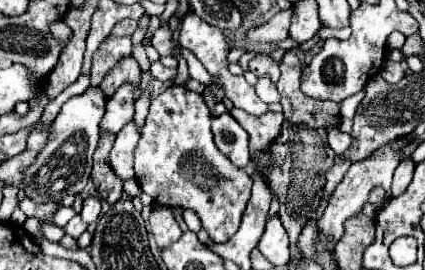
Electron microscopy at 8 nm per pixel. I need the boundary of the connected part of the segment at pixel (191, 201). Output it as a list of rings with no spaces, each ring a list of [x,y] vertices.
[[[175,84],[151,100],[149,116],[135,148],[135,178],[141,190],[157,204],[193,210],[213,242],[225,242],[235,234],[251,196],[249,174],[233,166],[213,142],[211,116],[203,96]]]

